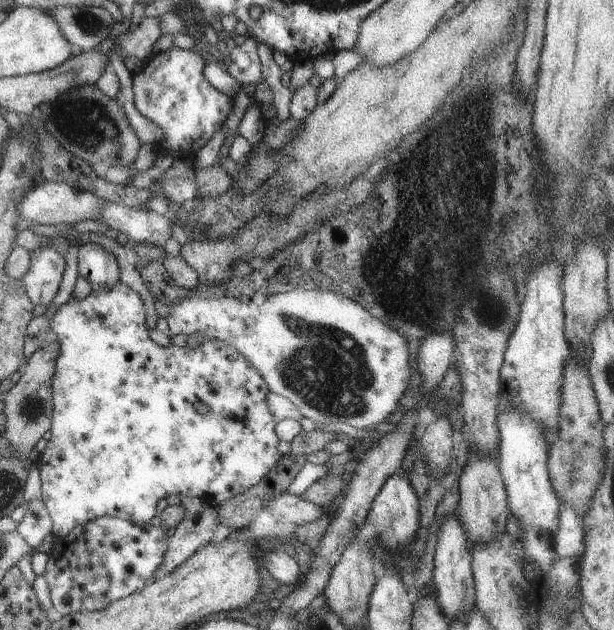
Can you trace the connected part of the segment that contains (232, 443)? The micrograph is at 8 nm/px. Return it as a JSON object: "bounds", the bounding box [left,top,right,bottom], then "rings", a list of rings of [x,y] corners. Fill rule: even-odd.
{"bounds":[35,280,280,537],"rings":[[[119,280],[108,292],[91,291],[85,298],[71,299],[53,309],[48,315],[49,342],[57,344],[58,355],[50,382],[53,405],[49,427],[50,438],[44,442],[44,448],[40,450],[35,466],[38,468],[40,476],[42,503],[51,517],[51,533],[54,537],[65,536],[74,526],[85,524],[95,517],[108,516],[132,523],[148,523],[149,519],[155,516],[155,503],[169,494],[175,494],[180,498],[206,499],[220,504],[242,490],[253,486],[280,457],[276,447],[278,438],[274,431],[277,420],[266,405],[266,396],[270,390],[262,376],[258,374],[257,369],[251,367],[234,346],[219,339],[205,339],[197,346],[178,347],[172,344],[165,347],[158,346],[147,335],[145,310],[141,298]],[[195,402],[206,404],[208,412],[203,415],[197,414],[193,409]]]}

